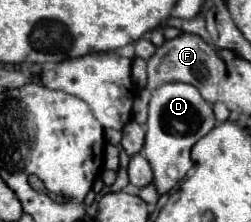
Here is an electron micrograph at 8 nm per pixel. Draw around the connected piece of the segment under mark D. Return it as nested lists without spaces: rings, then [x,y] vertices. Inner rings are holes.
[[[174,82],[154,90],[150,98],[150,110],[148,110],[148,122],[146,122],[146,142],[140,154],[150,162],[154,170],[154,186],[160,196],[170,192],[194,168],[190,150],[214,126],[216,126],[216,118],[214,118],[212,106],[204,102],[204,98],[194,86]]]

